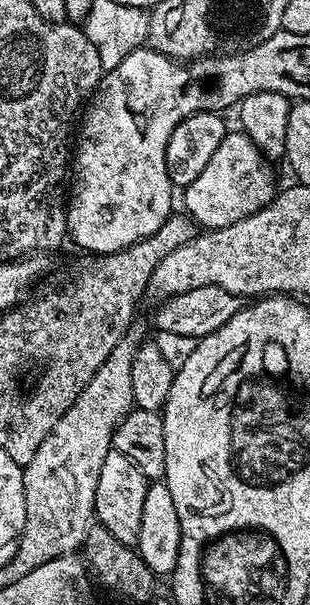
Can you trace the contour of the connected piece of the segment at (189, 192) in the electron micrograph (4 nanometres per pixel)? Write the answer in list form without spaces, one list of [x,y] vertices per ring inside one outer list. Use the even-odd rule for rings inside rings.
[[[226,131],[203,174],[183,189],[184,211],[189,219],[202,229],[212,230],[231,226],[231,222],[239,222],[270,204],[279,191],[279,184],[273,181],[273,168],[268,163],[272,164],[244,132]]]

